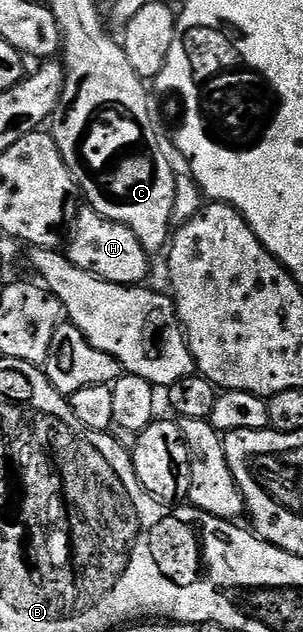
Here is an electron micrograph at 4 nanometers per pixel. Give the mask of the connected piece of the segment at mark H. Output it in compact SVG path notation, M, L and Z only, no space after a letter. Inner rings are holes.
M90 206L80 207L70 229L65 251L71 261L81 266L81 270L89 270L94 276L114 284L142 285L146 281L143 279L146 278L147 271L151 268L150 262L147 261L150 260L149 254L143 249L141 242L137 242L137 234L133 234L129 226L107 220Z

